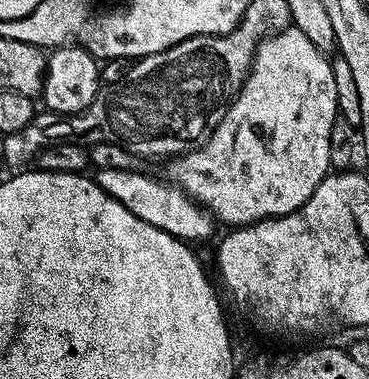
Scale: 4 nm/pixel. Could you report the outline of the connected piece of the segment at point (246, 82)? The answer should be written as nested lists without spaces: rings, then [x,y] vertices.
[[[288,25],[283,28],[281,31],[276,31],[274,35],[266,36],[259,40],[259,47],[255,51],[255,56],[253,57],[253,61],[251,62],[251,70],[247,72],[247,78],[243,80],[242,87],[239,88],[237,94],[232,98],[227,112],[223,114],[222,121],[215,127],[215,132],[208,137],[207,142],[202,144],[198,149],[194,151],[188,151],[186,155],[180,155],[168,162],[166,164],[167,172],[165,172],[166,178],[170,180],[170,182],[174,183],[179,190],[186,193],[190,199],[194,199],[196,203],[199,204],[200,207],[211,212],[212,216],[216,220],[219,219],[223,223],[228,223],[226,226],[228,228],[234,229],[236,227],[245,227],[248,223],[256,223],[257,221],[261,221],[262,219],[277,219],[281,215],[288,215],[289,213],[293,213],[297,210],[301,205],[305,205],[305,201],[309,201],[309,197],[313,193],[313,189],[317,189],[317,185],[321,185],[321,181],[327,176],[327,174],[332,170],[331,165],[331,130],[333,129],[333,125],[337,121],[337,110],[336,107],[338,105],[337,99],[337,88],[334,84],[334,75],[332,69],[332,60],[328,58],[324,52],[319,51],[317,49],[317,45],[313,45],[313,41],[309,41],[309,37],[305,37],[305,33],[301,33],[294,25]]]

